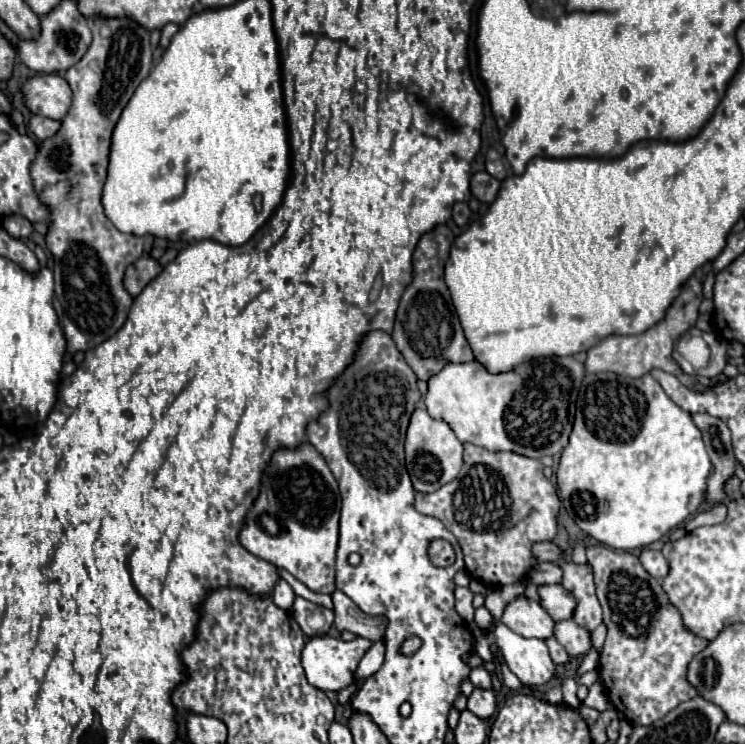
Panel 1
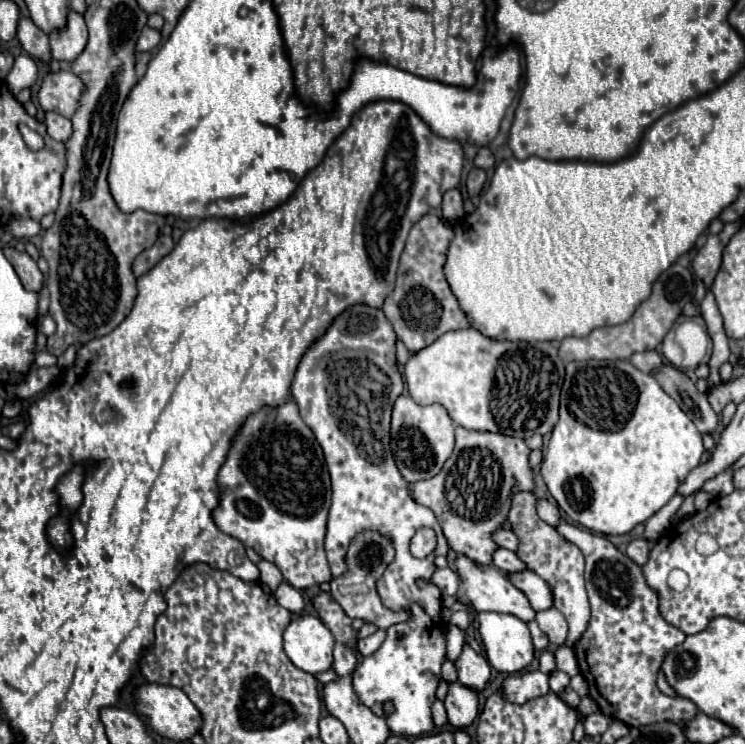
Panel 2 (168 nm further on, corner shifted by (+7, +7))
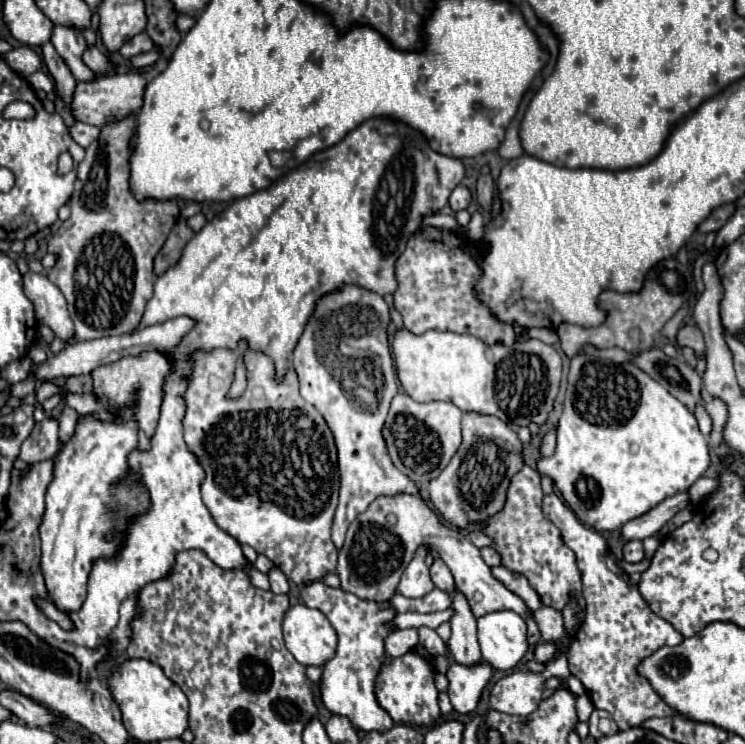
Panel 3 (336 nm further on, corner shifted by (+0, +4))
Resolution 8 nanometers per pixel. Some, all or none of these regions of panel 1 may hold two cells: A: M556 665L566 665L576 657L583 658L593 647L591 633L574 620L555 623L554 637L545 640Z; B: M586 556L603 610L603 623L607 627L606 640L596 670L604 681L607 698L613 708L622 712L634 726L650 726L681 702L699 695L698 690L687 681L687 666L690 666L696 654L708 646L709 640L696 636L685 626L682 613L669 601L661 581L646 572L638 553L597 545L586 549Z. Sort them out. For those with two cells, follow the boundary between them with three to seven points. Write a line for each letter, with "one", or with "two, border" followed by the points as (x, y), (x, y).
A: two, border (555, 636), (555, 639), (572, 658)
B: one

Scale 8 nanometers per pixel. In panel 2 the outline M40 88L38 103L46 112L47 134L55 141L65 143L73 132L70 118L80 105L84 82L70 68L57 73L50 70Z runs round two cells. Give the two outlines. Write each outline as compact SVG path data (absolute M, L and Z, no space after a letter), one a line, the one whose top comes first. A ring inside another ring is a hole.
M70 68L57 73L50 70L40 88L38 103L45 112L59 113L63 117L72 118L80 105L80 97L84 93L84 82L72 73Z
M46 112L44 122L47 127L47 134L55 141L65 143L71 138L73 127L70 118L63 117L59 113Z

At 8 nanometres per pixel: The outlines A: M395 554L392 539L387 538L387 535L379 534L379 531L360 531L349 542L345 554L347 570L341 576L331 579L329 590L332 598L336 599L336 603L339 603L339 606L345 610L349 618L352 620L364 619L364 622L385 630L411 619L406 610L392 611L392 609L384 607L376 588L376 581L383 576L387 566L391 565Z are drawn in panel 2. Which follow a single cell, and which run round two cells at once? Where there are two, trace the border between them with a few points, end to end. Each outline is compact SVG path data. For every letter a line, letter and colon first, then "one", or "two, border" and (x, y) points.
A: one

